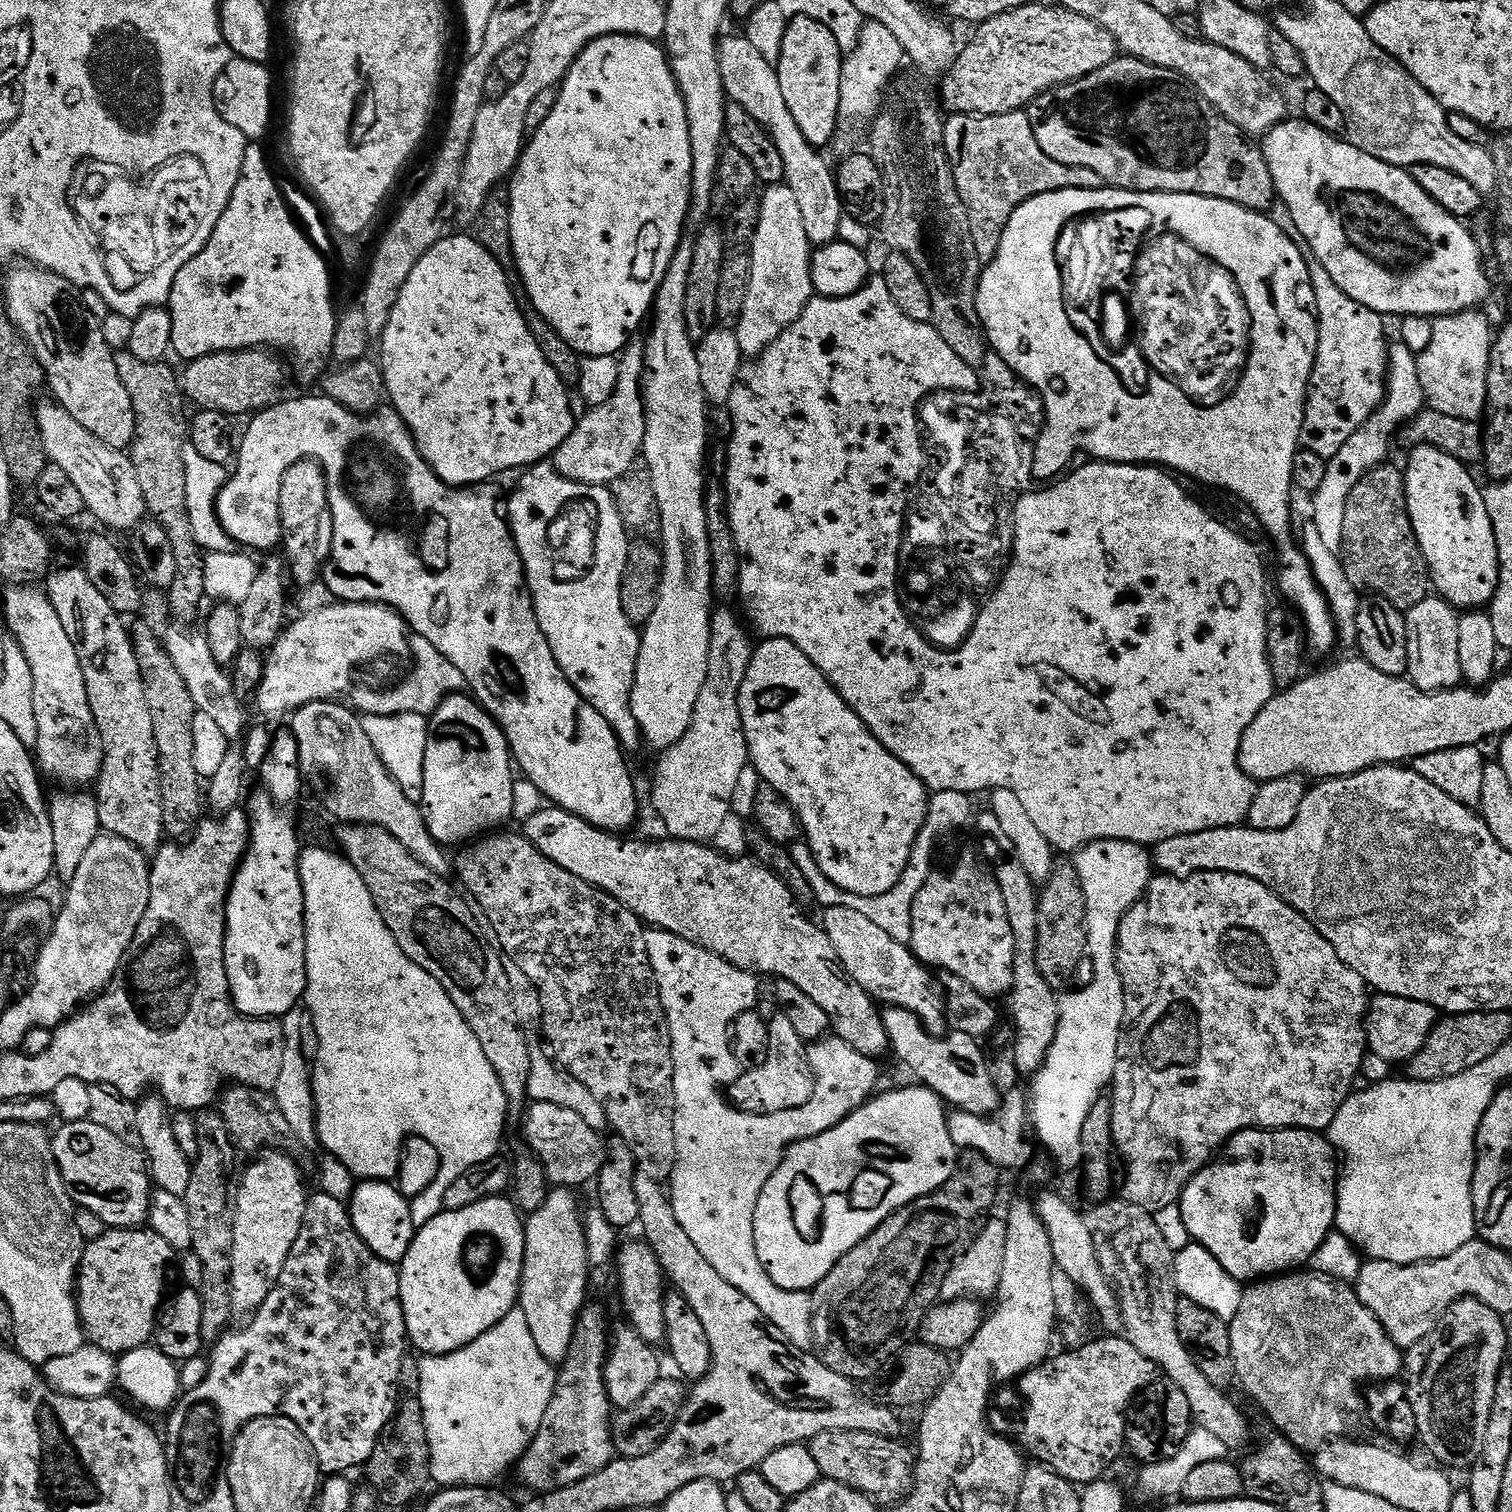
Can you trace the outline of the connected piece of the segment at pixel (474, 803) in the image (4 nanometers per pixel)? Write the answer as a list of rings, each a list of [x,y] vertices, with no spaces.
[[[449,694],[445,696],[444,700],[441,702],[438,707],[434,711],[432,711],[432,715],[428,722],[428,741],[426,742],[426,762],[424,763],[424,799],[422,801],[422,811],[424,813],[424,821],[428,823],[428,829],[430,830],[430,834],[433,838],[435,838],[436,843],[441,846],[449,846],[448,844],[456,844],[455,846],[464,846],[469,842],[475,841],[477,838],[483,837],[485,833],[489,830],[499,829],[501,826],[499,824],[504,824],[507,820],[511,821],[513,819],[512,815],[512,807],[514,806],[514,775],[512,776],[512,772],[514,773],[514,761],[512,758],[511,752],[508,750],[508,739],[504,737],[504,732],[500,729],[499,724],[493,720],[490,713],[485,708],[481,708],[479,703],[471,695],[468,694]]]

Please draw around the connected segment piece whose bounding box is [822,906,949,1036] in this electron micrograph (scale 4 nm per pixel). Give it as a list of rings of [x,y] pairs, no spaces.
[[[846,906],[823,909],[822,927],[830,938],[844,971],[873,1000],[890,1008],[910,1010],[923,1023],[932,1036],[943,1036],[949,1031],[944,1013],[944,998],[937,991],[938,984],[925,965],[921,964],[907,944],[894,942],[886,930],[874,926],[870,918],[858,914],[858,910],[846,910]]]

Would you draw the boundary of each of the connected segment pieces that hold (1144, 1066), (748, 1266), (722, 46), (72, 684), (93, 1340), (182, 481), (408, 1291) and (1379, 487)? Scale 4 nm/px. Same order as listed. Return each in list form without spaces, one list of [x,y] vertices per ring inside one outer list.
[[[1195,872],[1193,876],[1185,877],[1165,876],[1163,874],[1153,875],[1143,898],[1124,915],[1120,923],[1118,942],[1116,943],[1116,968],[1120,972],[1122,986],[1124,987],[1124,1024],[1120,1028],[1116,1069],[1112,1075],[1110,1085],[1110,1099],[1112,1101],[1112,1143],[1119,1159],[1121,1156],[1125,1160],[1124,1168],[1128,1171],[1124,1176],[1123,1199],[1130,1201],[1134,1206],[1142,1206],[1149,1210],[1165,1208],[1177,1203],[1181,1192],[1192,1181],[1192,1177],[1197,1172],[1201,1172],[1207,1164],[1212,1163],[1214,1153],[1223,1148],[1230,1137],[1236,1135],[1237,1132],[1246,1132],[1249,1128],[1259,1128],[1261,1130],[1305,1128],[1307,1132],[1323,1133],[1334,1122],[1338,1110],[1344,1105],[1344,1101],[1348,1099],[1351,1093],[1351,1082],[1354,1076],[1360,1072],[1366,1053],[1364,1022],[1368,1015],[1370,989],[1362,978],[1358,978],[1358,974],[1354,974],[1354,970],[1350,970],[1346,966],[1346,962],[1342,962],[1342,958],[1338,958],[1338,954],[1334,954],[1334,946],[1330,946],[1330,942],[1326,942],[1326,938],[1322,938],[1322,934],[1305,916],[1298,914],[1298,910],[1294,910],[1288,905],[1287,900],[1284,900],[1278,894],[1274,894],[1266,886],[1262,886],[1262,882],[1258,882],[1254,878],[1246,878],[1242,874],[1234,874],[1233,872]]]
[[[647,929],[646,948],[667,1016],[674,1058],[674,1098],[680,1100],[680,1120],[674,1118],[676,1161],[670,1185],[674,1214],[678,1214],[678,1222],[682,1222],[682,1230],[686,1230],[690,1242],[698,1246],[706,1262],[710,1262],[710,1266],[714,1266],[714,1270],[718,1270],[718,1274],[722,1274],[734,1290],[742,1290],[742,1294],[746,1294],[746,1298],[750,1298],[750,1302],[754,1302],[754,1306],[758,1306],[758,1310],[762,1310],[768,1321],[778,1326],[778,1330],[782,1330],[794,1346],[811,1349],[812,1297],[808,1292],[791,1292],[782,1290],[782,1286],[774,1286],[770,1274],[766,1274],[762,1262],[758,1262],[758,1250],[754,1246],[754,1210],[758,1210],[762,1186],[770,1182],[770,1174],[778,1170],[780,1159],[789,1146],[838,1126],[838,1122],[872,1099],[877,1091],[876,1083],[880,1080],[880,1068],[876,1065],[879,1063],[871,1056],[858,1054],[858,1050],[854,1050],[854,1046],[845,1040],[839,1040],[834,1034],[829,1035],[808,1048],[814,1094],[806,1106],[769,1116],[741,1112],[724,1095],[724,1088],[731,1087],[742,1071],[731,1046],[731,1025],[742,1013],[753,1011],[758,1006],[759,979],[753,973],[742,971],[712,952],[702,950],[668,931]]]
[[[725,35],[716,46],[718,50],[718,70],[722,70],[725,97],[731,103],[742,106],[746,110],[746,114],[750,114],[750,118],[754,118],[754,122],[758,122],[768,131],[768,136],[774,142],[774,146],[778,146],[778,151],[782,153],[782,163],[786,165],[784,183],[787,184],[790,194],[794,194],[794,198],[798,198],[798,210],[802,213],[802,226],[806,229],[806,238],[809,244],[816,248],[825,248],[828,244],[837,243],[840,240],[839,227],[846,219],[846,213],[844,203],[840,201],[840,191],[836,185],[836,174],[833,165],[831,163],[828,165],[824,161],[823,155],[825,153],[808,143],[805,135],[802,134],[802,130],[798,128],[798,123],[794,120],[790,108],[786,106],[777,65],[766,62],[766,58],[762,58],[762,53],[750,43],[747,35],[727,36]]]
[[[8,586],[4,592],[4,620],[12,631],[11,639],[26,654],[32,679],[32,717],[38,722],[38,742],[34,759],[45,777],[65,784],[72,790],[95,785],[104,765],[104,747],[86,698],[82,666],[74,651],[74,642],[58,618],[47,591],[36,586]]]
[[[141,1226],[138,1228],[108,1228],[96,1240],[87,1241],[84,1249],[84,1257],[80,1263],[80,1270],[76,1274],[76,1308],[80,1312],[80,1325],[84,1328],[87,1343],[93,1344],[95,1348],[101,1348],[109,1352],[111,1356],[121,1357],[124,1353],[135,1348],[145,1347],[153,1339],[156,1331],[156,1322],[165,1303],[164,1296],[164,1275],[168,1272],[168,1263],[174,1259],[174,1253],[170,1242],[166,1242],[159,1234],[154,1234],[151,1228]]]
[[[127,350],[117,351],[115,356],[118,376],[134,406],[135,438],[130,455],[148,507],[147,515],[166,530],[170,546],[174,546],[174,562],[178,562],[178,578],[174,578],[166,603],[173,617],[192,622],[200,603],[206,600],[203,584],[205,553],[196,545],[188,513],[188,467],[184,465],[186,437],[190,432],[188,408],[177,371],[167,364],[165,361],[141,362]]]
[[[502,1195],[486,1198],[482,1202],[474,1202],[474,1206],[466,1206],[462,1210],[439,1212],[430,1222],[426,1223],[426,1226],[416,1229],[416,1237],[412,1240],[410,1250],[406,1254],[406,1258],[401,1260],[398,1265],[400,1270],[400,1301],[405,1314],[408,1340],[413,1349],[416,1347],[420,1354],[448,1356],[452,1352],[462,1350],[470,1342],[482,1338],[482,1334],[486,1334],[494,1326],[498,1326],[498,1322],[502,1322],[502,1318],[506,1318],[506,1314],[510,1314],[510,1310],[517,1307],[520,1298],[520,1279],[524,1269],[524,1251],[526,1250],[526,1242],[524,1241],[525,1223],[525,1217],[520,1209],[507,1195]]]
[[[1392,462],[1369,470],[1351,491],[1346,502],[1339,558],[1359,593],[1386,598],[1399,612],[1408,613],[1429,596],[1428,563],[1410,522],[1404,473]]]

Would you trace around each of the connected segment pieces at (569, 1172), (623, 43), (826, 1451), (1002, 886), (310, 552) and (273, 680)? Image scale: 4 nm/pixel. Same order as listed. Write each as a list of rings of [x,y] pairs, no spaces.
[[[533,1103],[527,1109],[523,1117],[524,1136],[528,1139],[527,1147],[531,1153],[540,1160],[545,1168],[549,1181],[553,1185],[569,1190],[579,1189],[579,1184],[591,1185],[596,1179],[600,1169],[600,1158],[602,1155],[602,1136],[595,1132],[582,1120],[581,1115],[574,1114],[573,1110],[568,1110],[563,1106]]]
[[[603,36],[587,44],[579,58],[572,63],[570,70],[566,73],[562,83],[559,85],[556,105],[550,110],[550,118],[546,118],[546,122],[542,122],[542,126],[535,129],[535,131],[531,133],[530,139],[525,143],[524,150],[520,154],[520,160],[516,163],[516,171],[513,172],[510,177],[510,185],[511,184],[512,189],[506,193],[508,209],[510,210],[510,234],[512,235],[512,245],[514,246],[516,268],[520,272],[519,283],[521,285],[524,284],[524,292],[528,295],[529,302],[532,303],[531,307],[542,318],[546,318],[548,325],[550,325],[575,352],[579,352],[581,357],[616,356],[623,352],[633,339],[632,332],[639,330],[640,323],[642,323],[644,319],[644,323],[649,319],[650,313],[653,311],[656,303],[656,292],[660,288],[662,278],[666,274],[666,270],[674,258],[676,249],[680,247],[682,237],[685,235],[684,223],[690,220],[690,209],[692,206],[692,151],[690,150],[690,126],[686,118],[686,106],[684,105],[682,94],[680,93],[680,87],[674,78],[672,68],[668,65],[667,51],[665,51],[657,41],[644,40],[640,36]]]
[[[823,1432],[810,1441],[814,1454],[814,1462],[818,1462],[818,1470],[825,1480],[842,1482],[862,1494],[872,1497],[880,1506],[891,1506],[900,1503],[911,1494],[912,1484],[916,1480],[916,1457],[913,1449],[899,1444],[901,1441],[886,1436],[875,1436],[865,1432]]]
[[[1007,858],[994,868],[994,875],[998,882],[998,890],[1002,890],[1002,902],[1006,902],[1006,918],[1010,918],[1010,930],[1014,930],[1014,982],[1010,993],[1012,1000],[1012,1020],[1016,1023],[1016,1049],[1012,1056],[1016,1059],[1016,1068],[1025,1078],[1035,1076],[1036,1071],[1046,1062],[1046,1054],[1054,1044],[1054,1034],[1058,1034],[1058,1018],[1060,1017],[1060,996],[1057,989],[1052,988],[1042,978],[1036,962],[1038,948],[1038,885],[1022,870],[1022,862],[1014,858]]]
[[[300,460],[283,476],[279,492],[281,539],[282,546],[285,547],[282,550],[287,560],[286,566],[289,570],[289,577],[301,589],[306,589],[318,582],[326,563],[331,559],[335,536],[333,534],[331,512],[328,510],[329,495],[330,485],[327,476],[321,465],[315,460]]]
[[[335,602],[304,614],[301,620],[293,619],[285,627],[267,653],[264,677],[254,697],[257,710],[264,716],[291,714],[315,700],[335,701],[339,692],[349,691],[348,683],[359,664],[368,664],[391,652],[396,656],[409,655],[408,624],[400,613],[384,604]]]

